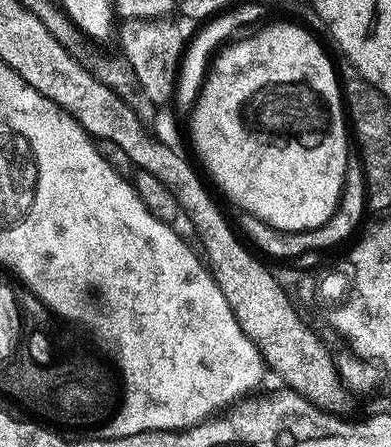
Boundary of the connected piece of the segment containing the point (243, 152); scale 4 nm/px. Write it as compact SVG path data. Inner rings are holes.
M269 24L266 28L259 29L254 36L245 36L242 40L236 40L226 43L212 57L201 92L188 117L187 124L189 124L189 136L193 139L193 148L197 151L198 158L205 163L206 170L209 171L208 179L210 181L213 179L225 191L226 198L231 203L238 204L241 212L250 212L255 218L284 232L298 232L299 230L311 230L315 226L323 226L323 222L331 218L331 214L337 209L337 204L341 200L341 188L345 185L347 158L351 154L351 136L347 131L347 113L341 95L338 69L335 64L333 68L324 46L307 29L300 28L297 24Z

